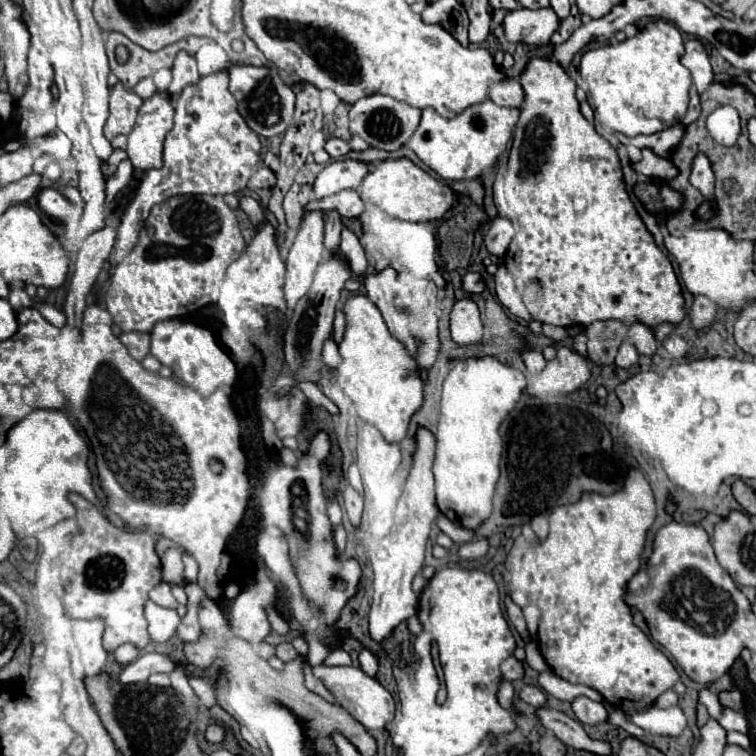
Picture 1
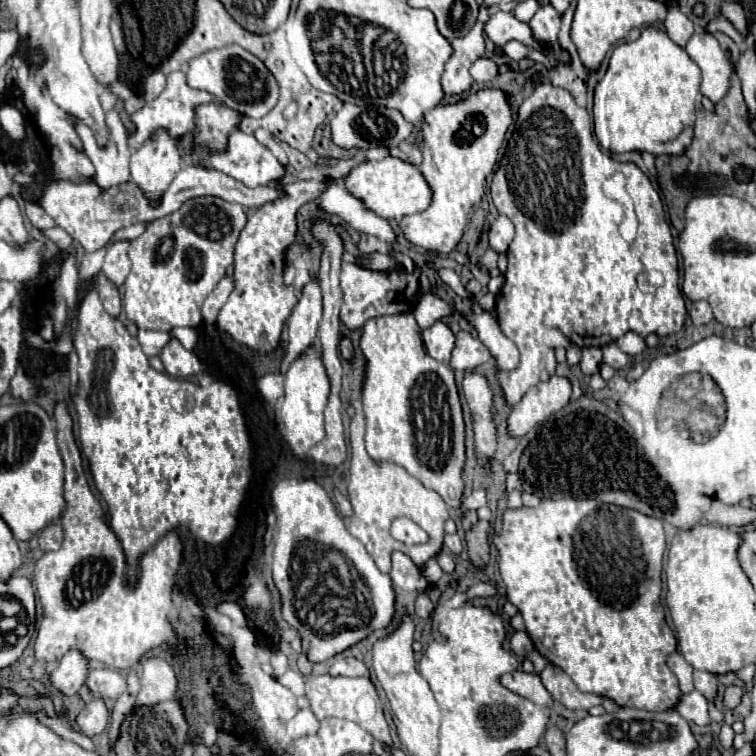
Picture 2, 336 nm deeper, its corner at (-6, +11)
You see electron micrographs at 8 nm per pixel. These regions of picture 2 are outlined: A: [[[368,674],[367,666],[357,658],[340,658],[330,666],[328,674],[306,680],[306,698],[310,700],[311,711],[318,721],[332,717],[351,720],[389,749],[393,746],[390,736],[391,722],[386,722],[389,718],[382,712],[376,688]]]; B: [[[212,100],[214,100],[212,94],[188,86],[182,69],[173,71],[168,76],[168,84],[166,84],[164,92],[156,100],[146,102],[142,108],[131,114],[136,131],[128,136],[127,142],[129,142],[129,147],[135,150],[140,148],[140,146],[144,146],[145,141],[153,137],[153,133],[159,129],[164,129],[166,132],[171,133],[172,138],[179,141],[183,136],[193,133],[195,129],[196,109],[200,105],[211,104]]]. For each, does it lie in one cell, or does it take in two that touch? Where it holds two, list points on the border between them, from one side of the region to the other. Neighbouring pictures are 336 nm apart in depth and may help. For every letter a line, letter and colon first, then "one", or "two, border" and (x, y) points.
A: two, border (328, 674), (333, 676), (367, 677)
B: one

